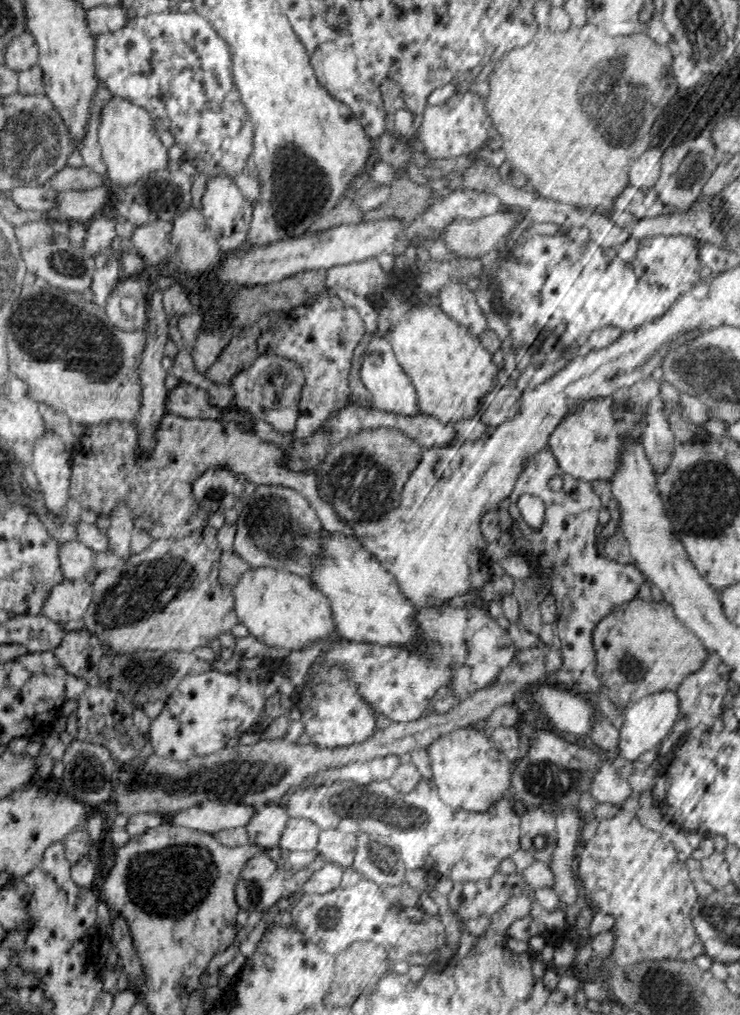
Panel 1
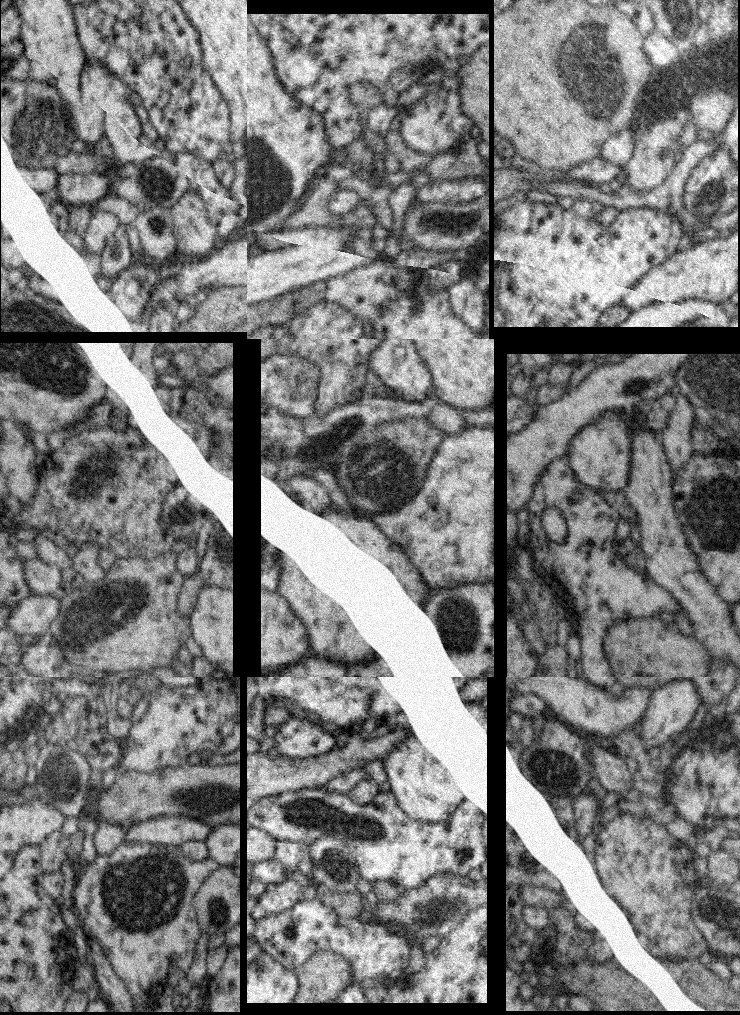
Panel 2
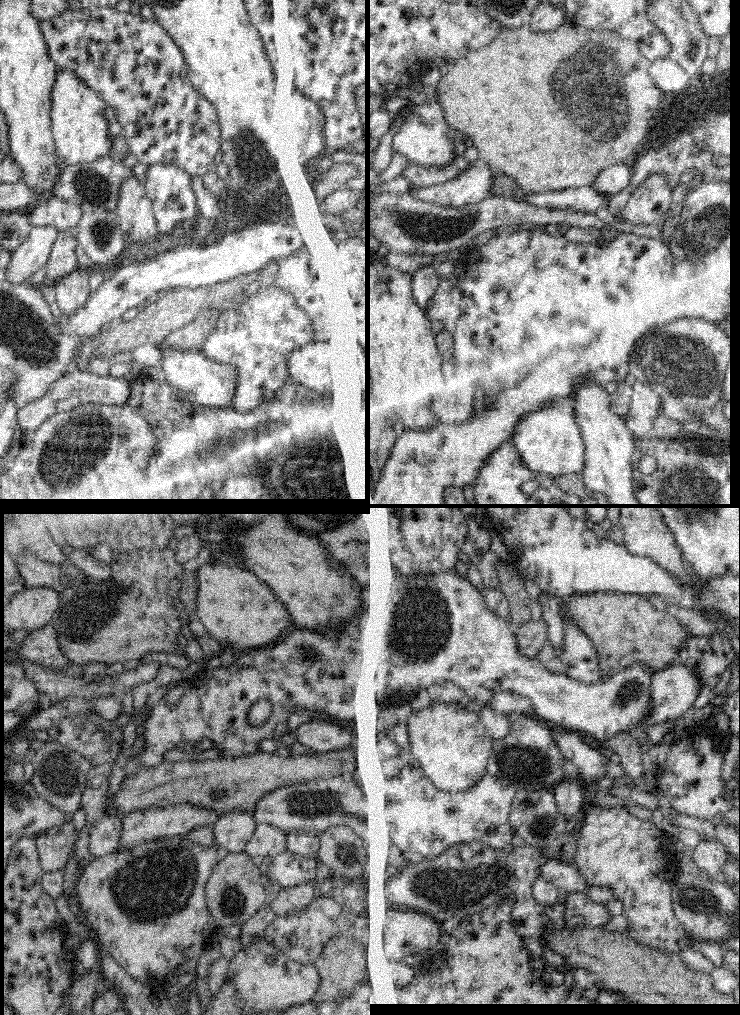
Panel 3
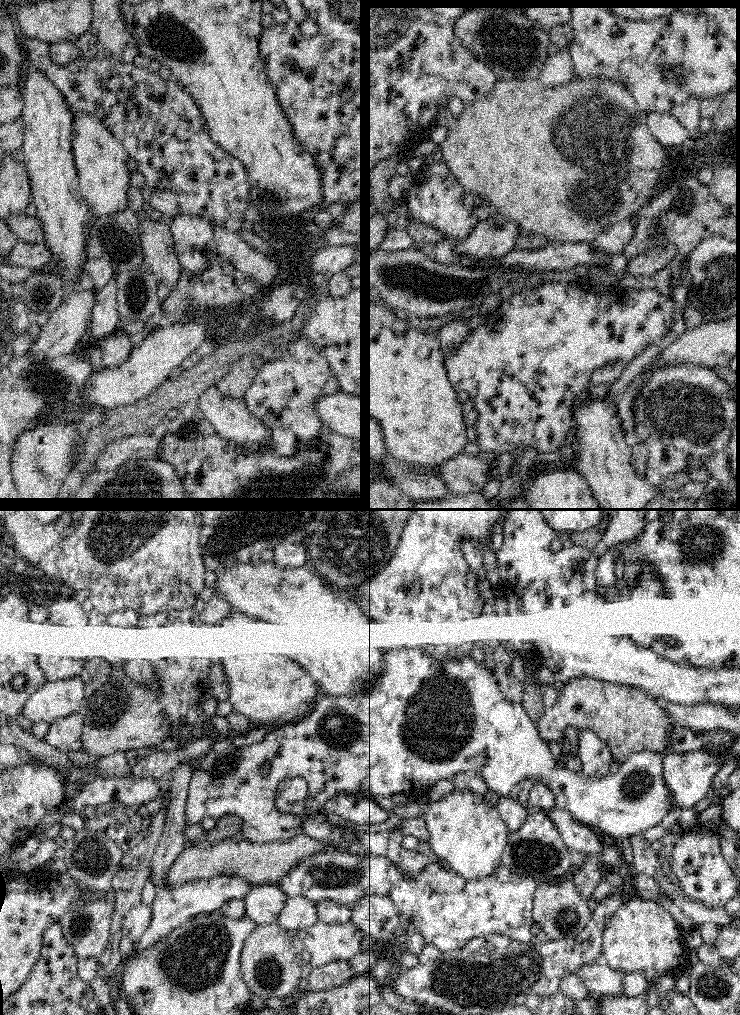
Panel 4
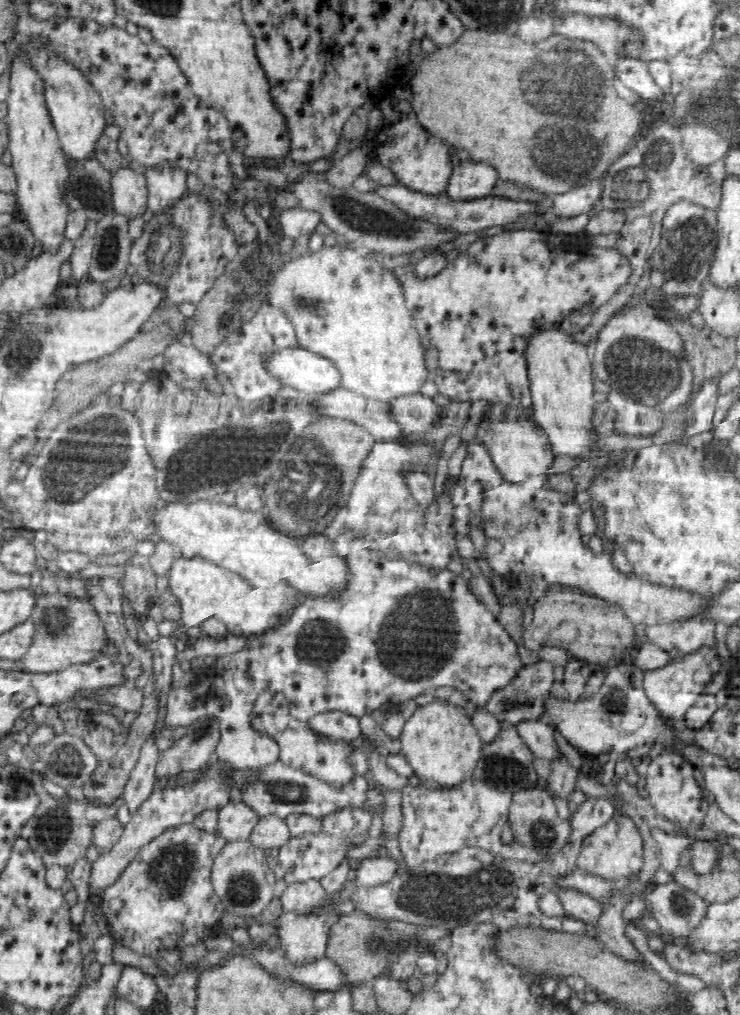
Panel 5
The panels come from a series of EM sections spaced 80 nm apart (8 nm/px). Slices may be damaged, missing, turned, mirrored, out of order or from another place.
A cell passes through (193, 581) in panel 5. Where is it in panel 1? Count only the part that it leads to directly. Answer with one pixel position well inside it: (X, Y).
(282, 610)

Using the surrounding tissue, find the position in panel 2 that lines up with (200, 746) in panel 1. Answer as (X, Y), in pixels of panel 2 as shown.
(170, 760)

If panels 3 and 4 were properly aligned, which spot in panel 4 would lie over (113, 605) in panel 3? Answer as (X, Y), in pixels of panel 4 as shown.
(145, 691)

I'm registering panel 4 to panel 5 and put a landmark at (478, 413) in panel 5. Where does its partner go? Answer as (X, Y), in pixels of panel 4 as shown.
(513, 469)

